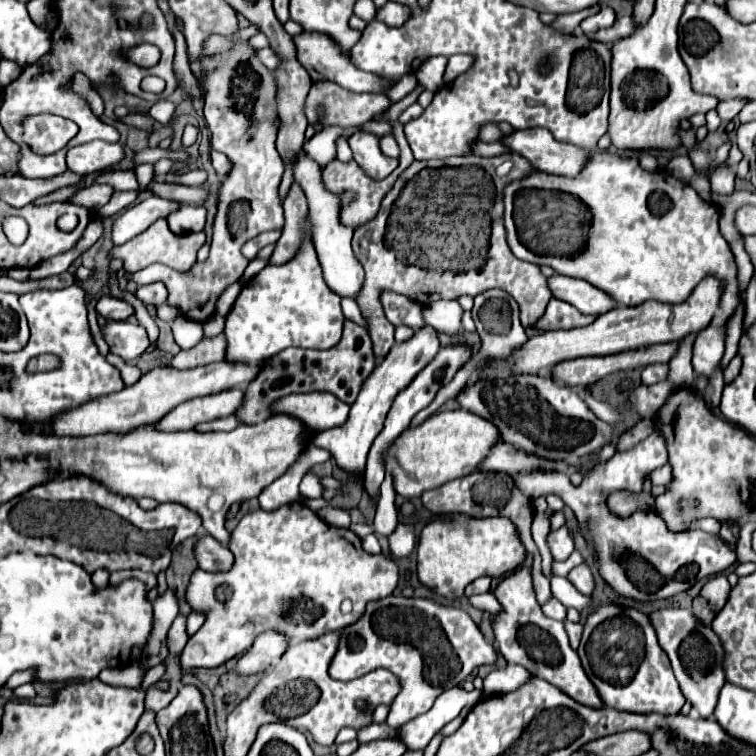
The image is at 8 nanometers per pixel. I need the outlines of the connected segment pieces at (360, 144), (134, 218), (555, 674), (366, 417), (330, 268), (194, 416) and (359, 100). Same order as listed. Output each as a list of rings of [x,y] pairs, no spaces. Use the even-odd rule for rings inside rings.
[[[353,133],[353,137],[349,137],[347,143],[353,151],[353,159],[373,179],[383,179],[397,167],[397,159],[391,159],[381,153],[379,137],[373,133]]]
[[[147,197],[141,203],[131,205],[113,223],[113,231],[111,231],[113,245],[121,245],[133,239],[135,235],[143,233],[153,221],[157,221],[159,217],[167,217],[175,209],[179,209],[179,203],[161,197]]]
[[[521,565],[521,567],[517,567],[517,571],[511,571],[509,575],[505,575],[497,583],[493,595],[501,603],[501,611],[497,615],[493,615],[491,627],[493,627],[495,639],[499,643],[499,651],[505,657],[505,661],[523,665],[531,675],[549,681],[551,685],[555,685],[557,689],[561,689],[565,695],[573,697],[581,705],[589,705],[595,709],[603,707],[603,703],[597,695],[597,689],[587,679],[587,675],[579,663],[577,651],[573,651],[569,647],[569,639],[567,639],[567,631],[565,631],[563,623],[553,621],[543,615],[541,605],[535,597],[531,567]]]
[[[421,327],[413,333],[411,339],[393,345],[391,351],[387,353],[387,357],[365,379],[365,385],[361,387],[357,401],[351,405],[347,423],[341,427],[329,429],[329,431],[315,433],[313,445],[331,451],[331,455],[335,457],[335,461],[339,463],[341,469],[347,469],[353,473],[363,473],[365,463],[367,463],[367,453],[369,453],[375,437],[381,433],[385,417],[387,417],[397,393],[401,389],[405,389],[405,385],[409,385],[409,381],[413,381],[413,377],[437,355],[439,349],[441,349],[441,343],[439,343],[437,331],[433,327]]]
[[[301,151],[297,155],[297,161],[293,161],[293,179],[299,183],[307,197],[309,205],[309,223],[313,231],[313,245],[319,255],[319,263],[323,267],[323,275],[327,285],[341,297],[357,297],[361,285],[363,285],[363,265],[357,261],[353,249],[351,249],[351,237],[353,231],[339,221],[339,197],[325,189],[321,179],[321,167],[305,153]]]
[[[229,389],[205,397],[193,397],[185,403],[179,403],[159,423],[155,423],[155,427],[161,431],[187,431],[193,429],[197,423],[233,415],[241,403],[243,403],[241,389]]]
[[[319,81],[311,85],[311,91],[307,95],[305,103],[305,115],[311,125],[321,123],[321,125],[337,125],[337,127],[349,127],[349,125],[361,125],[369,121],[373,115],[383,113],[391,105],[391,101],[384,94],[375,93],[353,93],[347,89],[341,89],[335,83],[329,81]],[[323,107],[323,117],[319,117],[319,109]]]

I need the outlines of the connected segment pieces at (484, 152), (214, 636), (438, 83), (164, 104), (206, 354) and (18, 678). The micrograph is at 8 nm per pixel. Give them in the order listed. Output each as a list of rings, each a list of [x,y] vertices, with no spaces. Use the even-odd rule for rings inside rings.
[[[477,143],[473,145],[473,155],[479,155],[479,157],[495,157],[495,155],[501,155],[501,153],[507,153],[509,149],[505,145],[499,145],[499,143]]]
[[[299,501],[283,505],[277,511],[257,509],[247,513],[231,531],[231,541],[227,547],[235,557],[233,569],[229,569],[227,573],[209,573],[197,569],[189,579],[185,599],[191,611],[205,615],[205,623],[195,633],[197,637],[191,637],[183,650],[183,669],[219,667],[231,657],[249,651],[255,637],[269,629],[277,629],[279,633],[285,633],[285,637],[295,641],[313,639],[329,631],[341,631],[363,615],[369,601],[391,595],[399,581],[399,569],[389,557],[385,557],[383,553],[365,553],[361,539],[351,529],[327,525],[317,517],[315,511],[309,511],[309,507]],[[193,647],[209,647],[209,659],[205,655],[205,649],[203,653],[197,653]]]
[[[431,57],[427,59],[419,69],[417,69],[417,81],[421,85],[425,85],[427,91],[437,91],[439,87],[443,87],[443,73],[445,73],[445,65],[447,65],[447,57]]]
[[[157,101],[151,109],[149,109],[149,113],[151,113],[151,117],[155,119],[155,121],[159,121],[159,123],[163,123],[163,125],[167,125],[171,119],[173,119],[173,115],[175,115],[175,105],[171,103],[171,101]]]
[[[217,335],[213,339],[203,339],[195,349],[179,351],[171,361],[169,359],[157,359],[159,365],[175,367],[175,369],[189,369],[189,367],[201,367],[215,361],[225,359],[225,335]]]
[[[27,669],[27,671],[17,671],[9,681],[7,681],[7,689],[15,689],[15,687],[19,687],[19,685],[23,685],[23,683],[33,683],[35,681],[35,673],[33,673],[33,669]]]

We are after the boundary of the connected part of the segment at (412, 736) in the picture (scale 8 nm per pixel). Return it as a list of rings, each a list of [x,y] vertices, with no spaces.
[[[461,687],[443,691],[427,713],[423,713],[423,715],[415,717],[413,721],[407,721],[403,727],[399,727],[397,739],[401,739],[407,749],[425,749],[429,745],[429,741],[433,739],[433,735],[443,725],[453,721],[463,707],[477,703],[479,697],[481,697],[481,691],[467,693]]]

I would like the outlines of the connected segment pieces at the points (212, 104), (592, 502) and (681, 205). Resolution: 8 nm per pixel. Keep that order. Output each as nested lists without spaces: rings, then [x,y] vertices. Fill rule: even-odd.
[[[247,41],[237,43],[235,49],[229,55],[225,55],[225,59],[221,63],[223,65],[219,69],[209,71],[203,79],[203,87],[207,91],[205,121],[211,131],[213,150],[227,155],[233,163],[233,169],[227,175],[229,179],[225,179],[225,183],[221,185],[221,191],[219,191],[219,211],[217,211],[217,217],[213,223],[213,243],[211,243],[209,257],[205,263],[193,265],[193,269],[189,269],[189,273],[177,273],[165,265],[149,265],[147,269],[133,273],[133,277],[131,277],[139,287],[161,281],[169,291],[167,303],[177,307],[181,315],[185,315],[193,321],[201,321],[201,323],[207,321],[215,313],[215,303],[217,303],[219,295],[225,291],[225,287],[239,281],[239,277],[243,275],[249,261],[241,255],[241,245],[245,241],[257,237],[263,231],[271,231],[271,229],[281,231],[283,223],[285,223],[283,207],[281,207],[281,199],[279,199],[279,183],[281,183],[281,173],[285,169],[283,169],[283,161],[277,153],[275,144],[277,138],[277,86],[273,81],[273,73],[269,69],[265,69],[253,57],[253,47],[249,47]],[[243,61],[249,61],[256,77],[253,77],[253,73],[249,73],[249,69],[241,69],[240,64]],[[251,85],[253,85],[253,89],[257,87],[253,111],[252,113],[240,112],[235,106],[234,98],[239,96],[237,103],[244,107],[243,103],[247,103],[247,111],[249,111],[251,99],[247,99],[247,93],[251,93]],[[237,87],[239,87],[241,95],[239,92],[235,92]],[[235,203],[237,203],[235,209],[241,209],[241,213],[235,213],[235,217],[233,217]]]
[[[653,431],[645,441],[641,441],[637,447],[625,453],[615,453],[605,465],[593,467],[581,481],[579,487],[575,487],[569,477],[561,471],[551,469],[533,469],[529,473],[513,473],[513,481],[517,481],[517,487],[525,497],[537,499],[541,495],[555,493],[559,495],[565,505],[569,505],[583,529],[583,537],[587,545],[597,553],[595,561],[599,565],[601,577],[619,593],[637,601],[659,601],[667,599],[679,591],[685,591],[683,583],[677,581],[675,573],[681,567],[695,565],[693,581],[715,575],[719,571],[725,571],[735,563],[735,551],[731,551],[725,541],[719,537],[713,537],[705,531],[687,531],[687,533],[671,533],[665,525],[665,521],[657,513],[635,513],[629,519],[619,519],[609,513],[607,509],[607,497],[615,489],[629,489],[633,493],[643,489],[643,481],[651,471],[663,467],[667,463],[667,449],[663,443],[663,437]],[[631,559],[639,559],[643,563],[631,563]],[[663,577],[665,583],[657,583],[657,579]]]
[[[595,151],[581,177],[559,177],[535,171],[521,181],[511,181],[505,189],[517,189],[517,185],[565,189],[565,193],[577,193],[581,201],[589,201],[589,209],[593,209],[593,237],[589,237],[589,249],[585,249],[577,261],[569,261],[569,257],[537,257],[537,253],[529,253],[529,249],[517,241],[517,231],[507,225],[507,243],[511,251],[523,261],[549,265],[555,273],[585,279],[613,297],[617,305],[635,307],[649,299],[679,303],[685,301],[695,285],[711,273],[725,281],[719,311],[693,343],[693,369],[697,375],[705,375],[709,380],[704,399],[712,408],[719,407],[725,386],[721,371],[721,359],[725,353],[725,321],[739,305],[737,265],[727,241],[719,233],[719,209],[715,205],[707,205],[687,183],[673,175],[663,171],[649,173],[641,169],[637,159],[611,155],[607,151]]]

